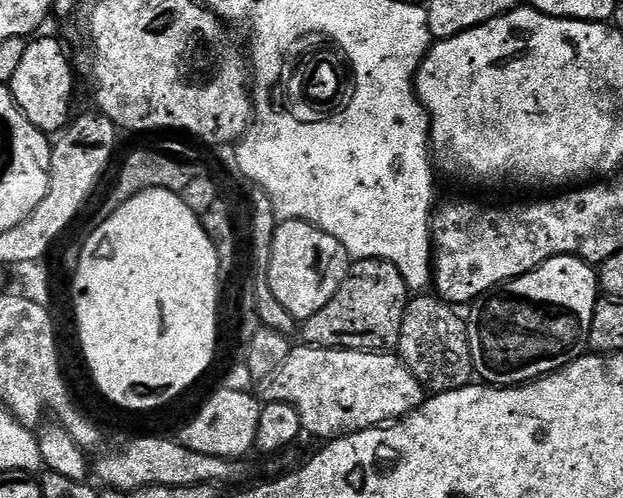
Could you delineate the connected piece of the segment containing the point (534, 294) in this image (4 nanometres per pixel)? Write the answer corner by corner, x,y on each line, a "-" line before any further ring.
556,256
547,262
543,262
535,270
523,274
514,280
508,280
506,284
492,288
486,292
480,300
472,305
468,313
467,323
469,326
469,341
471,342
471,354
473,355
473,371
478,377
481,376
486,385
498,388
516,388
518,386
532,385
533,381
548,378
553,372
558,372
560,368
565,368
572,360
578,360
580,356
586,355
589,348
589,335
591,334
591,318
595,314
599,303
599,276
594,265
588,264
585,260
580,260
577,256

